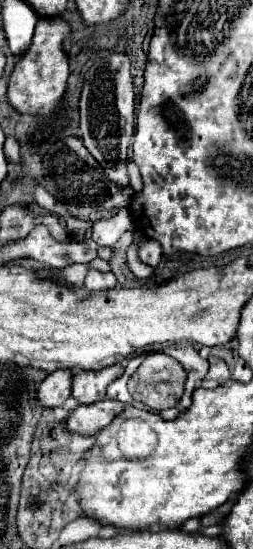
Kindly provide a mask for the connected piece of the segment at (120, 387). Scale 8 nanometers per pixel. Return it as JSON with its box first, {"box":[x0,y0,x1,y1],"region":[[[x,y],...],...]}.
{"box":[107,374,135,406],"region":[[[123,374],[115,382],[111,382],[109,388],[107,388],[107,396],[115,398],[115,400],[119,400],[119,402],[123,402],[123,404],[129,406],[129,404],[135,404],[135,402],[133,402],[133,398],[127,392],[127,380],[129,380],[129,374]]]}

